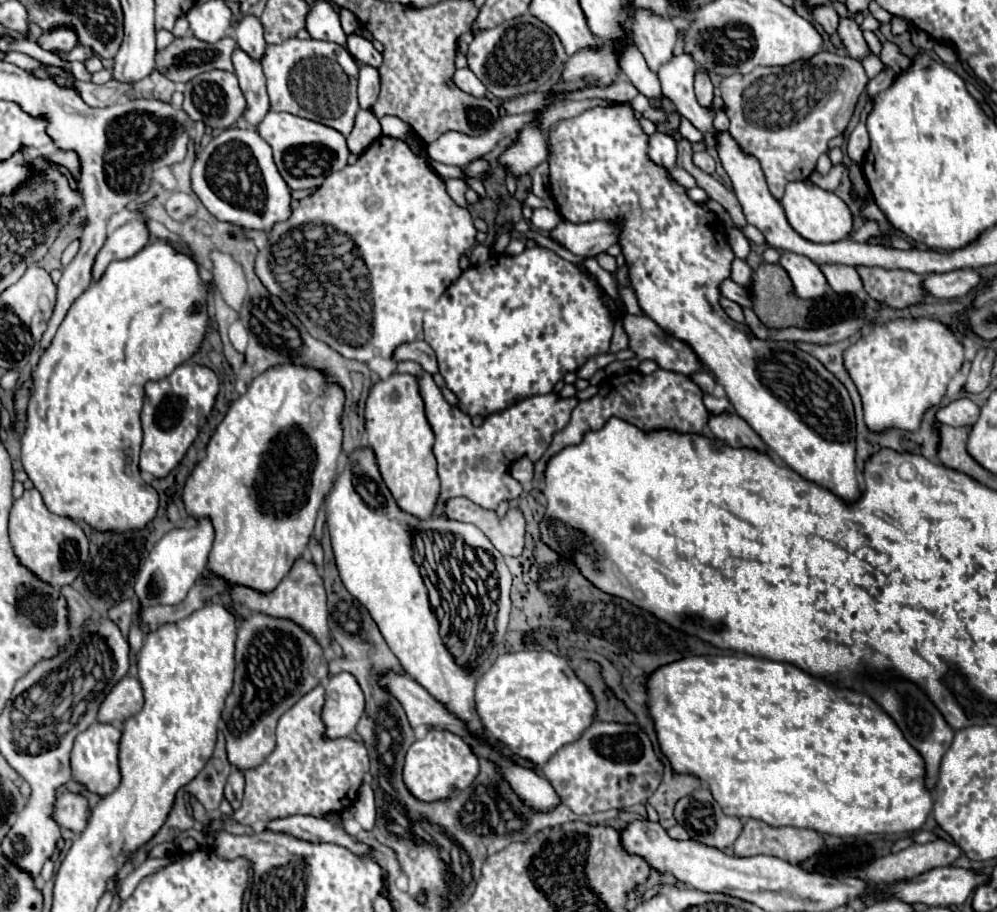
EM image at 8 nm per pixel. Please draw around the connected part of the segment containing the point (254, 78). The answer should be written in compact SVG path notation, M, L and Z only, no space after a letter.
M241 49L233 53L233 65L235 65L235 75L239 79L243 97L247 99L243 119L249 125L257 127L263 121L263 117L271 111L269 95L265 87L265 75L261 71L261 65L253 63L253 59L249 59Z

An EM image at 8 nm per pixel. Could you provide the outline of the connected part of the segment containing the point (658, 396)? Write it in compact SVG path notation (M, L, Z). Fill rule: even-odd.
M657 371L655 375L621 375L621 377L611 377L605 379L599 387L599 393L587 401L581 401L571 415L569 425L553 437L553 443L549 451L543 455L543 459L535 465L535 479L533 479L533 495L541 499L539 485L541 485L541 475L545 469L545 461L549 455L557 453L559 449L567 445L575 445L581 441L583 433L589 429L601 429L605 421L615 415L621 417L645 431L649 429L661 429L669 427L675 431L685 431L685 433L701 433L703 427L707 425L707 409L703 405L703 393L701 389L689 379L681 375L671 375L665 371Z

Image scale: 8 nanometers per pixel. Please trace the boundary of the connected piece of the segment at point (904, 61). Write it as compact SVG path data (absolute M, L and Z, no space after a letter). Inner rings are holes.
M885 41L885 43L883 43L883 55L881 55L881 59L883 59L883 63L889 65L897 75L901 75L901 73L903 73L905 69L909 69L909 65L911 65L911 57L905 55L905 53L899 49L899 45L895 45L895 43L891 43L891 41Z

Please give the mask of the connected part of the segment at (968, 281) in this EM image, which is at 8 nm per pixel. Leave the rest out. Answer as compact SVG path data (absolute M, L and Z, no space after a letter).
M957 269L949 273L931 273L925 277L925 287L933 297L951 299L951 297L963 297L971 289L975 289L981 283L981 275L975 269Z

